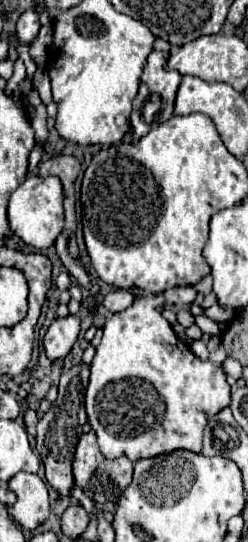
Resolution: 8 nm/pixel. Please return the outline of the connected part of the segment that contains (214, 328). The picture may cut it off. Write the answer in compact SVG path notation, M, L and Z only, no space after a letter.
M197 317L197 321L195 321L199 327L201 327L201 331L205 333L205 335L209 335L209 337L217 337L219 335L219 325L215 323L215 321L211 321L211 319L207 319L207 317Z

